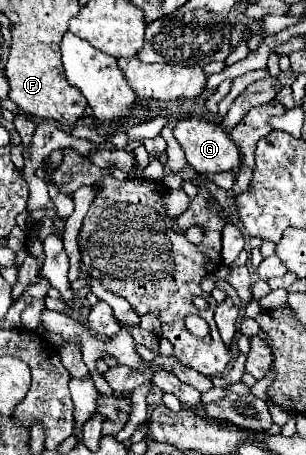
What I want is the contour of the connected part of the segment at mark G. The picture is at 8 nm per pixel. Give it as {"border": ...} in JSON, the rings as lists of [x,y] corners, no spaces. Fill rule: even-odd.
{"border":[[[190,116],[190,118],[180,118],[174,126],[174,138],[180,142],[188,164],[200,174],[200,172],[208,172],[208,174],[216,174],[216,172],[226,172],[226,170],[234,170],[240,166],[240,152],[238,146],[226,136],[226,132],[222,130],[220,124],[210,122],[206,118],[200,116]]]}

